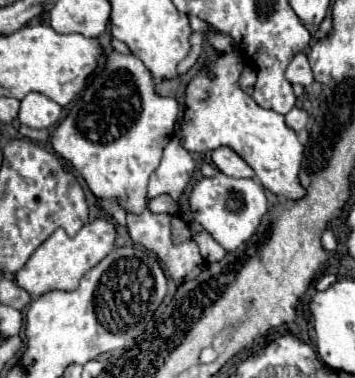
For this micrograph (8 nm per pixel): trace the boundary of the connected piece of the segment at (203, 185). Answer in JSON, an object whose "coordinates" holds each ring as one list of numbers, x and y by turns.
{"coordinates":[[223,173,199,179,189,195,189,213,225,251,235,251,259,227,261,217,267,213,267,197,255,179,235,179]]}

